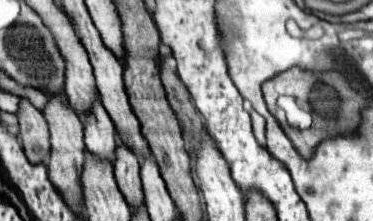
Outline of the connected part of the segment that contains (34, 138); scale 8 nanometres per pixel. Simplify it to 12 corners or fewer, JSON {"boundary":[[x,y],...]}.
{"boundary":[[29,98],[19,102],[19,138],[27,158],[49,160],[43,112]]}

